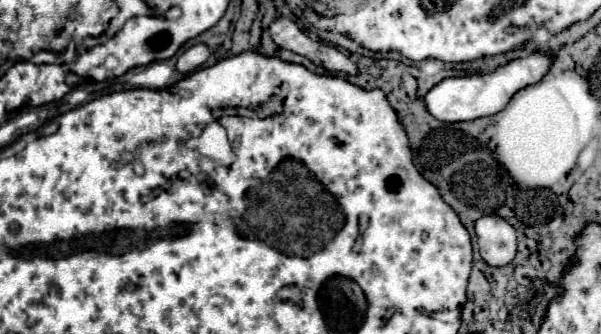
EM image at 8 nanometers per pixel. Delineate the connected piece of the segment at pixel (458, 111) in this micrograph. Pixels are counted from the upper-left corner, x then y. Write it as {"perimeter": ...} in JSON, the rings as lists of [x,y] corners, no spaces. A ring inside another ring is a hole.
{"perimeter":[[[532,51],[526,57],[516,57],[504,65],[498,65],[496,71],[492,71],[492,73],[470,75],[470,77],[448,77],[426,93],[426,97],[424,97],[426,107],[436,119],[448,121],[448,123],[470,121],[470,119],[494,115],[494,113],[502,111],[506,107],[506,103],[520,89],[524,89],[526,85],[534,85],[536,81],[542,81],[544,73],[548,73],[548,69],[552,67],[552,57],[554,57],[554,53]]]}

